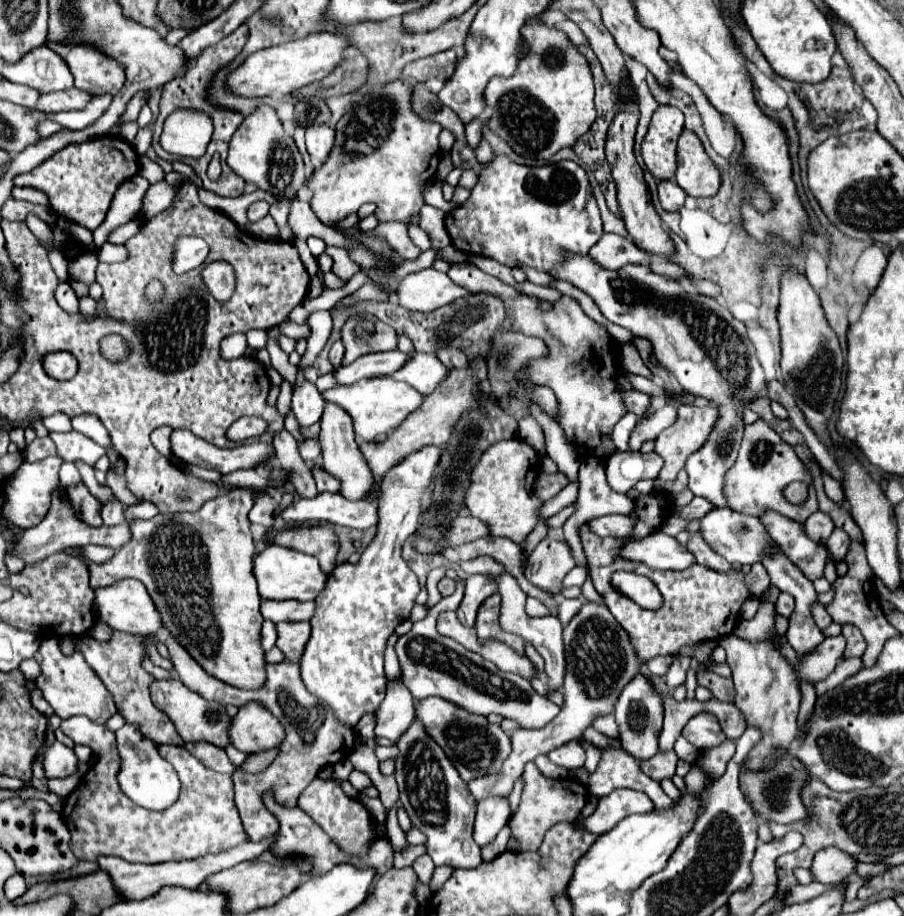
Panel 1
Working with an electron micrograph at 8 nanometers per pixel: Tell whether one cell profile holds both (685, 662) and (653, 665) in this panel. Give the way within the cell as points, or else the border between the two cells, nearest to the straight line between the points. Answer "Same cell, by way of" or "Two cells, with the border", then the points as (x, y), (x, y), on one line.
Two cells, with the border (664, 678), (664, 676), (667, 674), (667, 671), (669, 670), (669, 667), (671, 666), (671, 663), (674, 661), (674, 656)

